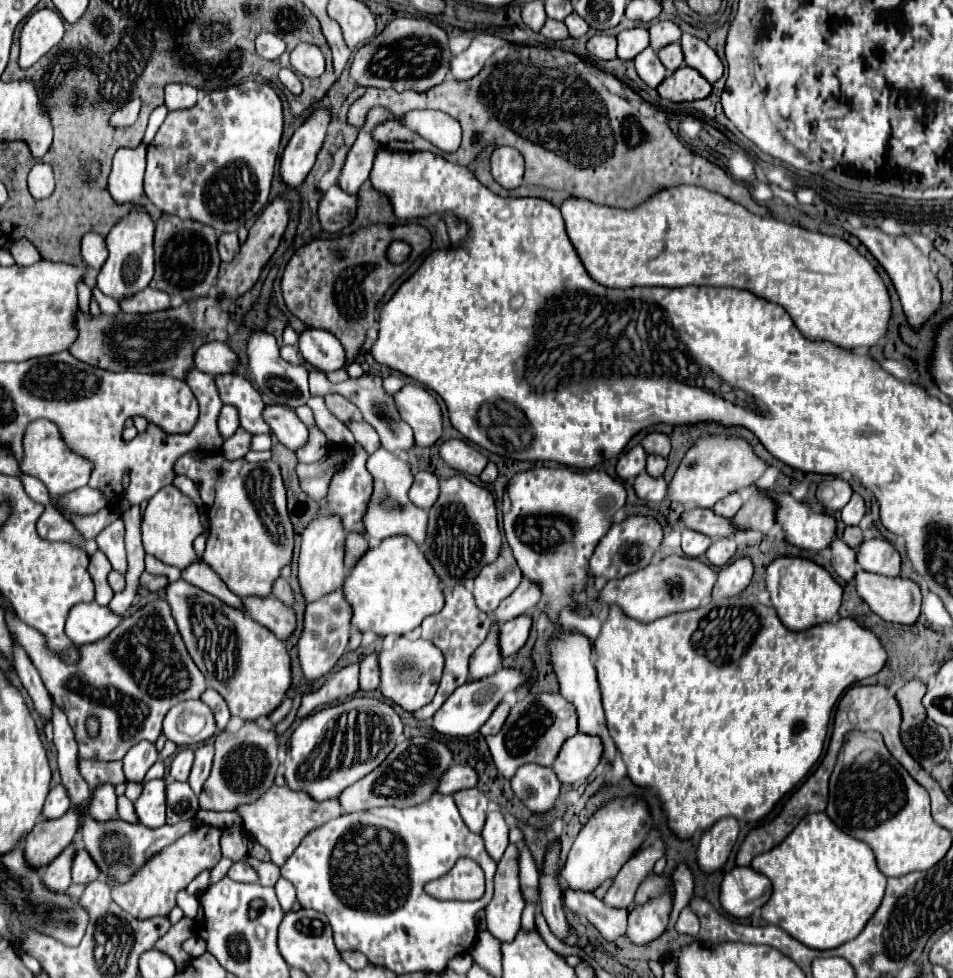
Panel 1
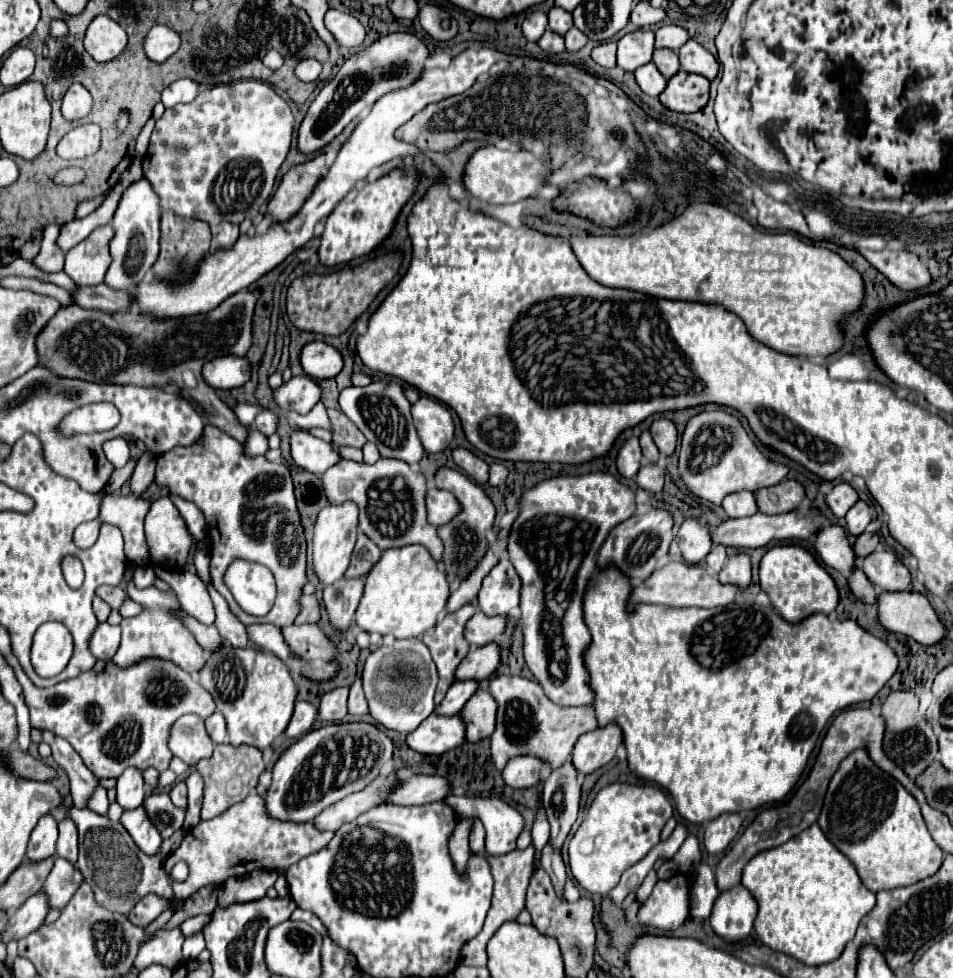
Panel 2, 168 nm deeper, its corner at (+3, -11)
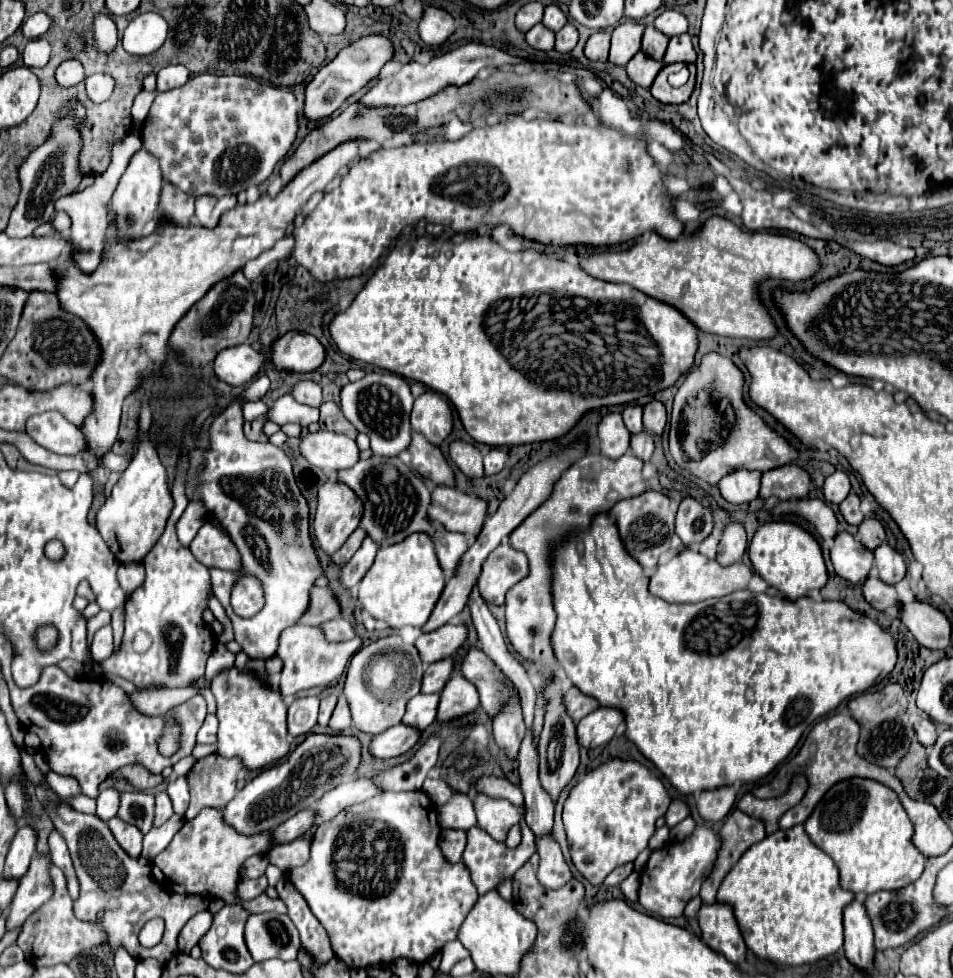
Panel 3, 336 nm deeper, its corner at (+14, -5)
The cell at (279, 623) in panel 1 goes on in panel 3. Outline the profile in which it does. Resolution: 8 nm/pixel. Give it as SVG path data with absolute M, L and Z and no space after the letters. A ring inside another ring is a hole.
M336 618L336 620L324 622L322 628L330 642L344 642L344 640L352 640L356 636L354 626L346 618Z

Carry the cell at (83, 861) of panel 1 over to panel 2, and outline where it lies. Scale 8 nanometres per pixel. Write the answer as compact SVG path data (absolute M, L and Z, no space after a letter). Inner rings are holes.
M57 856L55 866L43 886L43 890L49 896L51 908L65 908L71 896L77 892L77 886L81 886L81 882L83 882L83 876L75 868L75 864L65 862L65 858Z

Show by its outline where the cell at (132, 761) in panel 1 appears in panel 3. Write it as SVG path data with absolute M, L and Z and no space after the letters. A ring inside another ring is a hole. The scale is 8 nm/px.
M104 790L98 800L96 800L96 816L104 822L108 822L110 818L116 816L118 812L118 804L120 804L120 794L116 790Z

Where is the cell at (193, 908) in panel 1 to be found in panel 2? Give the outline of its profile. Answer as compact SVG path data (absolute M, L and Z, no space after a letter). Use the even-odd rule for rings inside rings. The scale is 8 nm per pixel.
M201 932L191 934L191 936L185 938L185 944L183 944L183 956L185 956L187 960L197 958L197 954L199 954L201 950L205 950L205 938L203 938Z

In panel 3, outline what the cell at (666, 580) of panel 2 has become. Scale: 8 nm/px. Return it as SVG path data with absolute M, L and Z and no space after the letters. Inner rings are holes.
M682 550L666 564L658 566L656 574L650 578L650 592L654 596L664 598L666 602L700 602L700 600L732 594L734 590L744 590L748 588L748 582L752 578L754 572L744 562L720 568L716 560L706 560L706 556L702 556L700 552Z

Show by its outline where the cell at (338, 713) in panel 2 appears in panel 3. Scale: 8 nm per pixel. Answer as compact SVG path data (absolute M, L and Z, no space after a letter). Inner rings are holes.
M326 696L326 698L322 698L322 702L320 702L320 714L318 714L318 724L320 724L320 726L326 726L326 724L328 724L334 706L336 706L336 696Z

